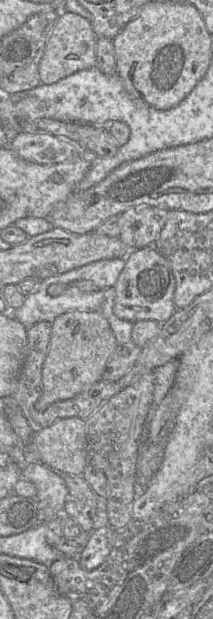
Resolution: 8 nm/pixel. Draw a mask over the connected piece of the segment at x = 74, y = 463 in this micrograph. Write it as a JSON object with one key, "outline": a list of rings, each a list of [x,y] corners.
{"outline":[[[78,417],[63,418],[33,434],[32,451],[25,451],[27,462],[40,461],[59,474],[83,475],[88,464],[86,453],[86,425]]]}

